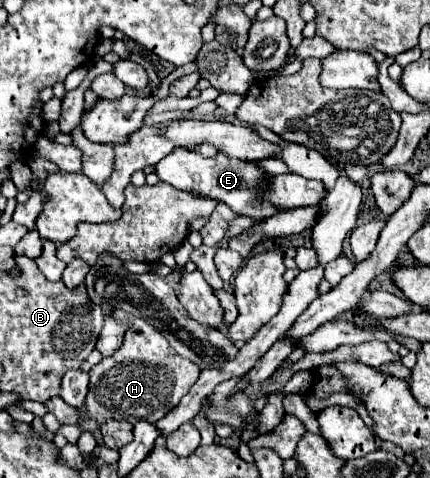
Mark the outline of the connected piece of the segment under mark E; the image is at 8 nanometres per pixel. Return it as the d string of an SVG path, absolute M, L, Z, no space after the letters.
M179 147L169 157L163 157L157 163L155 173L159 175L161 181L173 185L179 191L187 191L187 193L193 193L199 197L211 197L215 201L227 203L237 215L249 215L249 217L261 221L279 211L275 205L269 205L267 201L261 201L261 197L257 197L257 181L261 181L261 177L265 177L265 171L253 161L245 163L241 159L225 157L223 153L217 153L215 157L203 157L197 151Z

